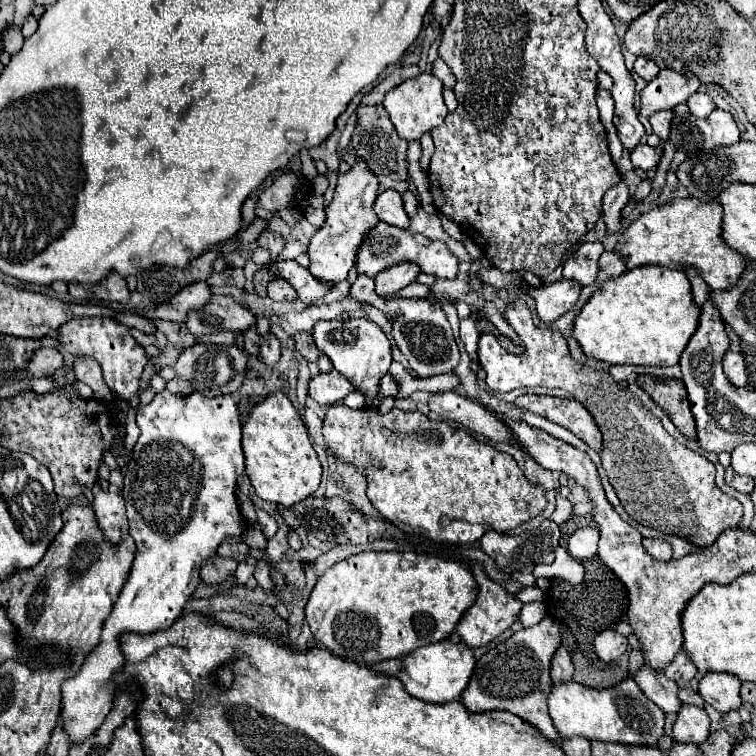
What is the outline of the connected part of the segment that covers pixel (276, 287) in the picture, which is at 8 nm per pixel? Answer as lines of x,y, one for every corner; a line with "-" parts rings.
273,279
267,289
269,289
269,297
275,301
295,301
297,299
297,291
285,279

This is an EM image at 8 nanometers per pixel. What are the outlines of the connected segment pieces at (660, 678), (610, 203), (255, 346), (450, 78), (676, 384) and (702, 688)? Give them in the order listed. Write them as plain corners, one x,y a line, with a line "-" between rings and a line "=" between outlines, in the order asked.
643,665
635,675
635,683
641,687
641,691
657,703
665,713
677,713
681,709
681,701
677,697
677,683
671,683
663,673
651,671
649,665
=
625,181
615,185
605,193
605,203
603,203
603,221
605,221
605,233
613,235
621,231
621,209
629,203
629,191
=
251,325
245,333
245,351
251,355
251,357
257,357
259,355
259,335
257,335
257,329
255,329
255,325
=
437,57
433,61
433,75
443,83
445,89
453,89
455,87
455,75
451,73
451,69
447,67
447,63
441,57
=
639,375
637,383
669,415
669,419
675,423
675,427
685,437
697,439
695,419
693,419
691,409
689,409
687,389
685,389
685,385
683,385
681,379
657,379
657,377
=
705,673
705,677
699,679
699,695
719,713
727,713
741,707
739,689
741,681
735,675

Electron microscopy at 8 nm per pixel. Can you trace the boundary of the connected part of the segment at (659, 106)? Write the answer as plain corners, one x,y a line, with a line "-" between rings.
661,69
659,75
643,89
639,113
649,117
655,111
673,109
677,103
685,103
693,93
697,93
699,85
701,81
691,73

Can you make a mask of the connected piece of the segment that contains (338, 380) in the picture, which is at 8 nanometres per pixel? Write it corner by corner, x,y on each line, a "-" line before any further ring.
335,369
329,373
321,373
309,381
309,395
321,405
343,401
349,393
359,393
359,389

